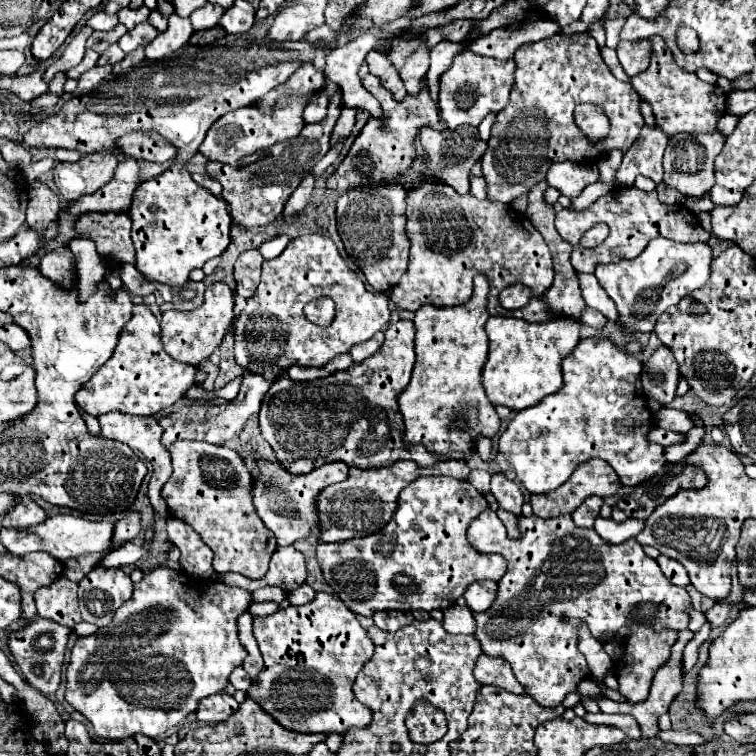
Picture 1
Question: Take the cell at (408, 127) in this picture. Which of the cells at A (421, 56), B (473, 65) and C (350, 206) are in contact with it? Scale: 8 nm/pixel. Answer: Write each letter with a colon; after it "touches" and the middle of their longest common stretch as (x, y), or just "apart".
A: touches (418, 90)
B: touches (438, 111)
C: touches (362, 187)

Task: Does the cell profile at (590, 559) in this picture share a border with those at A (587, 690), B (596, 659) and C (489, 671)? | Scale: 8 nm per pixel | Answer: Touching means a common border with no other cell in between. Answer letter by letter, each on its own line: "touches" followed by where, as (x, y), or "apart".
A: touches (579, 681)
B: touches (577, 643)
C: touches (510, 667)

